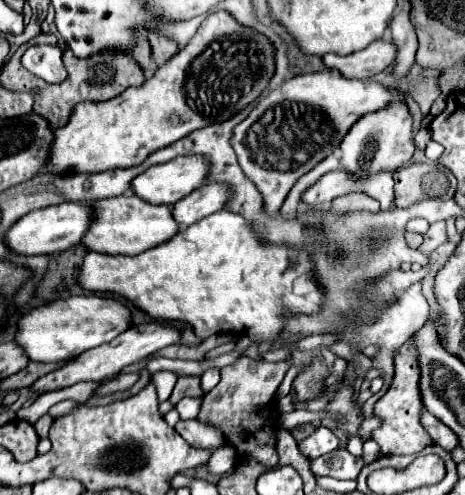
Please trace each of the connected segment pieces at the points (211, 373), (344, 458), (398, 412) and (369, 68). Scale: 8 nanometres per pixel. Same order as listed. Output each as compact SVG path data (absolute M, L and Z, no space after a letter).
M208 369L200 379L202 379L202 391L208 393L208 391L212 391L216 387L216 383L220 379L220 373L218 373L218 369Z
M334 449L326 455L310 459L310 469L318 477L334 477L334 479L356 479L364 461L354 457L346 449Z
M402 345L394 357L396 363L396 375L388 389L388 393L376 403L374 415L382 417L384 423L376 431L372 431L372 439L382 447L382 455L412 455L420 453L424 447L432 445L430 435L420 425L420 411L424 409L420 401L420 389L418 389L418 371L408 371L408 347Z
M376 41L376 43L370 43L366 49L346 57L328 53L322 57L322 61L328 69L336 69L340 71L340 75L348 79L370 79L376 73L390 67L394 63L394 57L396 57L394 43Z

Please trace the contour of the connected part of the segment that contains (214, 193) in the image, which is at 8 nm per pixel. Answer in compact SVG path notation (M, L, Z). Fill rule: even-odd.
M206 183L204 187L198 187L184 199L172 205L172 215L178 223L178 227L188 227L220 209L224 209L228 201L228 187L222 183Z

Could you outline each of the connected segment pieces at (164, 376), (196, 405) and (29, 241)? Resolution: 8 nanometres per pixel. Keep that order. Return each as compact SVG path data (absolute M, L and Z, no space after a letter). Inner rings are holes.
M158 371L158 373L152 373L150 381L154 383L156 391L158 391L158 401L166 401L176 385L176 379L178 375L172 373L172 371Z
M184 397L178 405L176 405L176 411L180 413L182 419L196 419L196 415L200 413L200 403L202 399L200 397Z
M60 203L44 209L30 211L22 219L18 219L6 233L6 247L16 255L54 255L66 251L72 245L78 245L84 231L90 227L92 211L88 211L88 203Z

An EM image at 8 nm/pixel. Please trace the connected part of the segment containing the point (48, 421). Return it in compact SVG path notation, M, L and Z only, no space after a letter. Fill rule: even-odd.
M45 414L34 424L34 428L40 438L48 437L48 432L53 420L54 419L50 415Z

